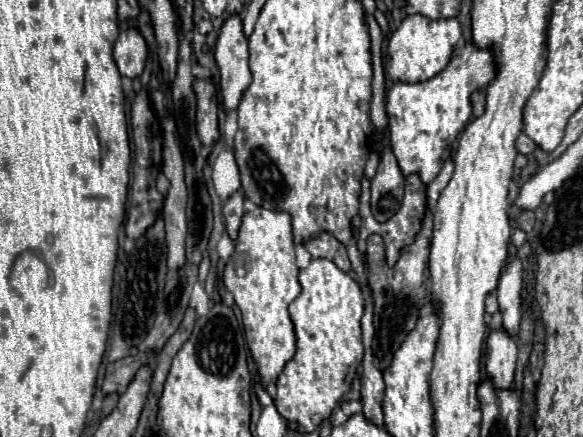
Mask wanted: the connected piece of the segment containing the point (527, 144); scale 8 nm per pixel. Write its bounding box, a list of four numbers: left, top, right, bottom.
[516,132,538,154]

